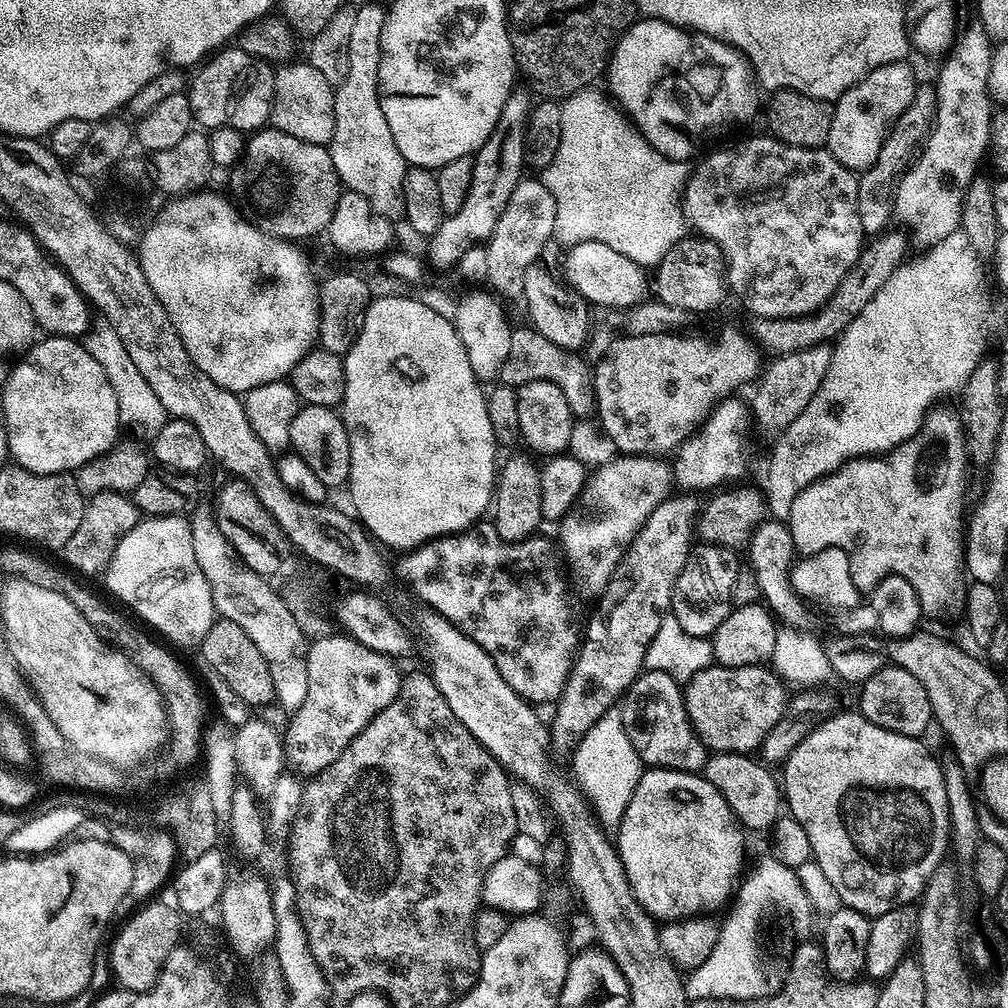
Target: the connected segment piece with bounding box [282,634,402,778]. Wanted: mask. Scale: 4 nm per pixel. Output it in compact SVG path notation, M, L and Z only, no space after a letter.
M347 634L324 636L321 640L313 639L309 643L306 698L300 708L291 713L292 721L289 722L288 729L283 729L282 732L284 763L289 769L293 768L291 771L297 777L315 778L319 772L329 768L340 757L340 751L349 740L354 739L383 708L396 701L402 676L401 673L396 673L392 664L395 663L389 657L362 646L362 642Z

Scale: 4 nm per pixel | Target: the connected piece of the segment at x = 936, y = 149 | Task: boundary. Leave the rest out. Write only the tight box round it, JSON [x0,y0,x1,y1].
[894,26,994,250]

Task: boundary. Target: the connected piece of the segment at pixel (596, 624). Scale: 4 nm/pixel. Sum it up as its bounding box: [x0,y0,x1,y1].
[548,495,702,753]

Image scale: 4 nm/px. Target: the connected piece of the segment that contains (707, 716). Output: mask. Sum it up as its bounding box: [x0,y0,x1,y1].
[682,664,790,753]

